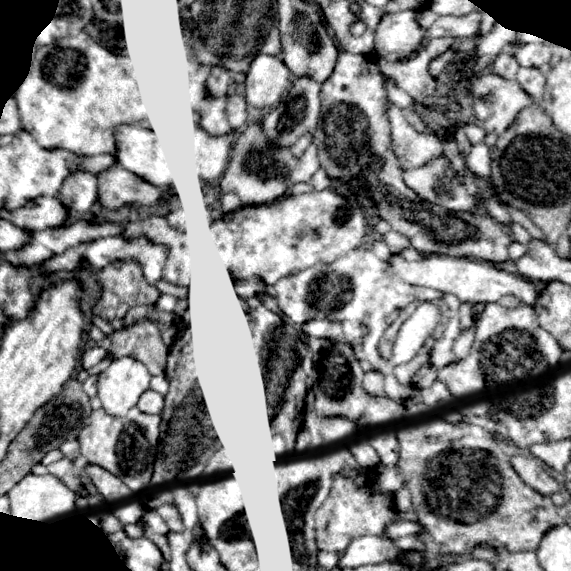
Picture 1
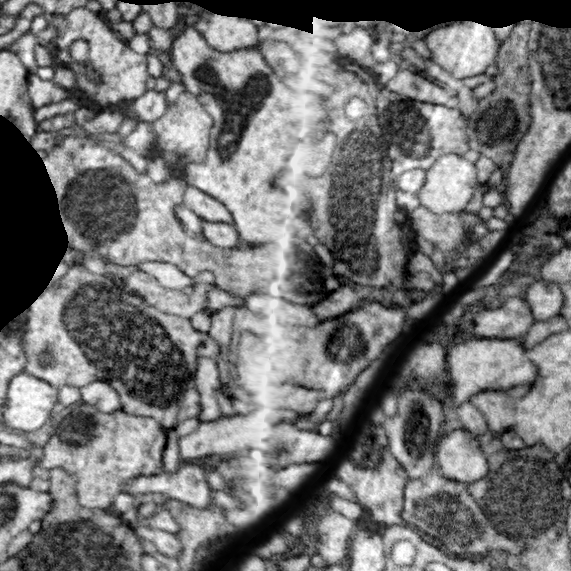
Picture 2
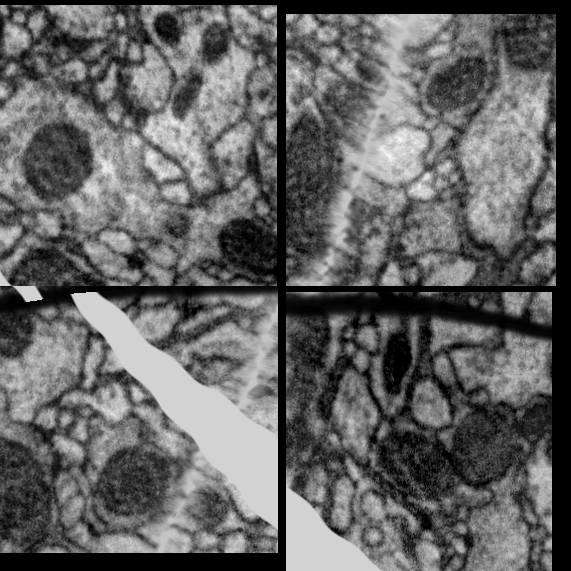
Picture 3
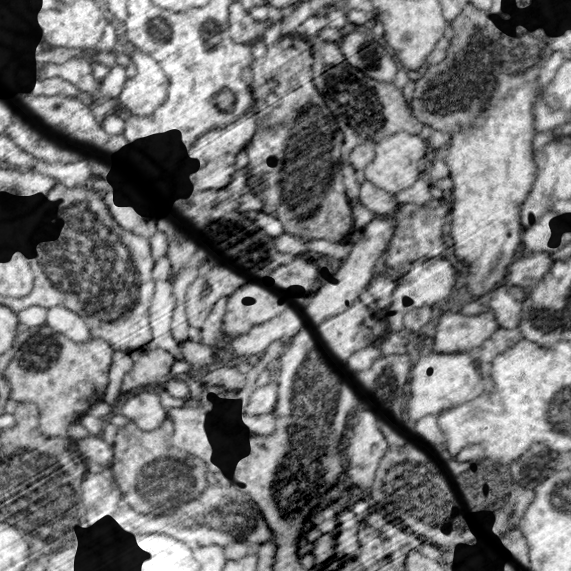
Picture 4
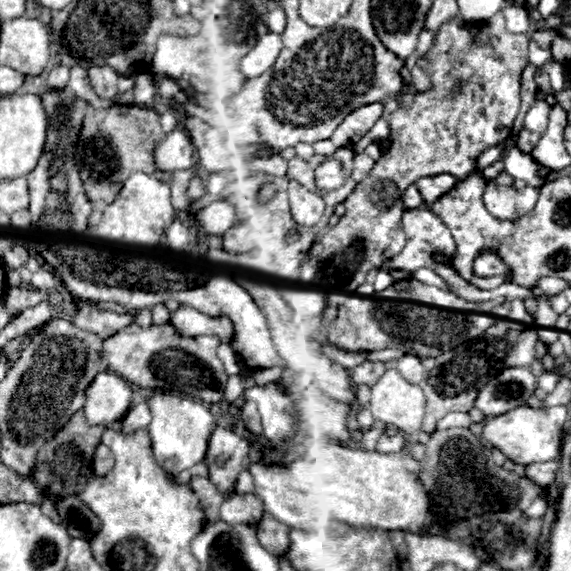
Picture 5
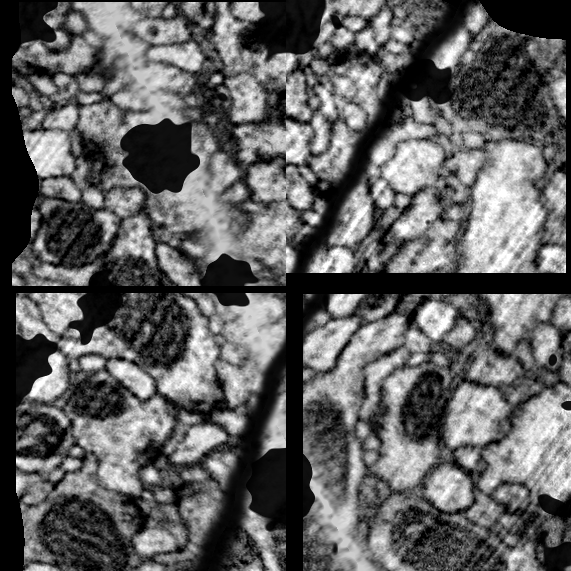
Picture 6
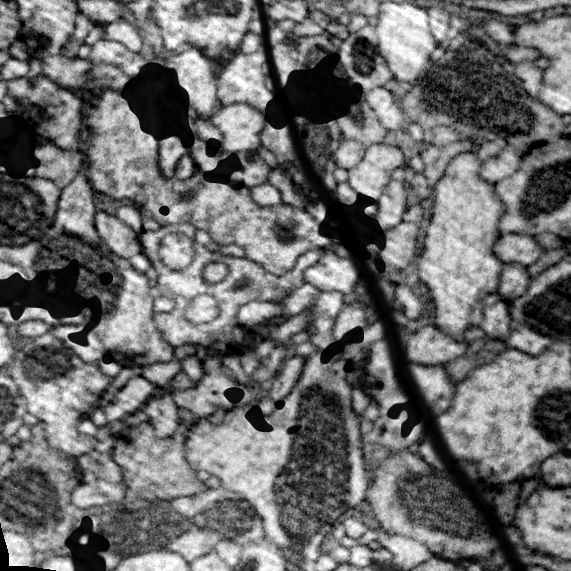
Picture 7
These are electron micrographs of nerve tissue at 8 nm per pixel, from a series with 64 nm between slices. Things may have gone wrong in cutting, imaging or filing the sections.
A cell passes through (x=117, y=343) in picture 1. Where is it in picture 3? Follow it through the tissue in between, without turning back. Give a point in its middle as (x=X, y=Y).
(x=385, y=199)

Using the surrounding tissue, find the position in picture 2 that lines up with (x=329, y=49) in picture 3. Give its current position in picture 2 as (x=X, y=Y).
(x=384, y=67)

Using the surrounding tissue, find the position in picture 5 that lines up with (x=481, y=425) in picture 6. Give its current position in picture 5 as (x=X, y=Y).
(x=165, y=431)

